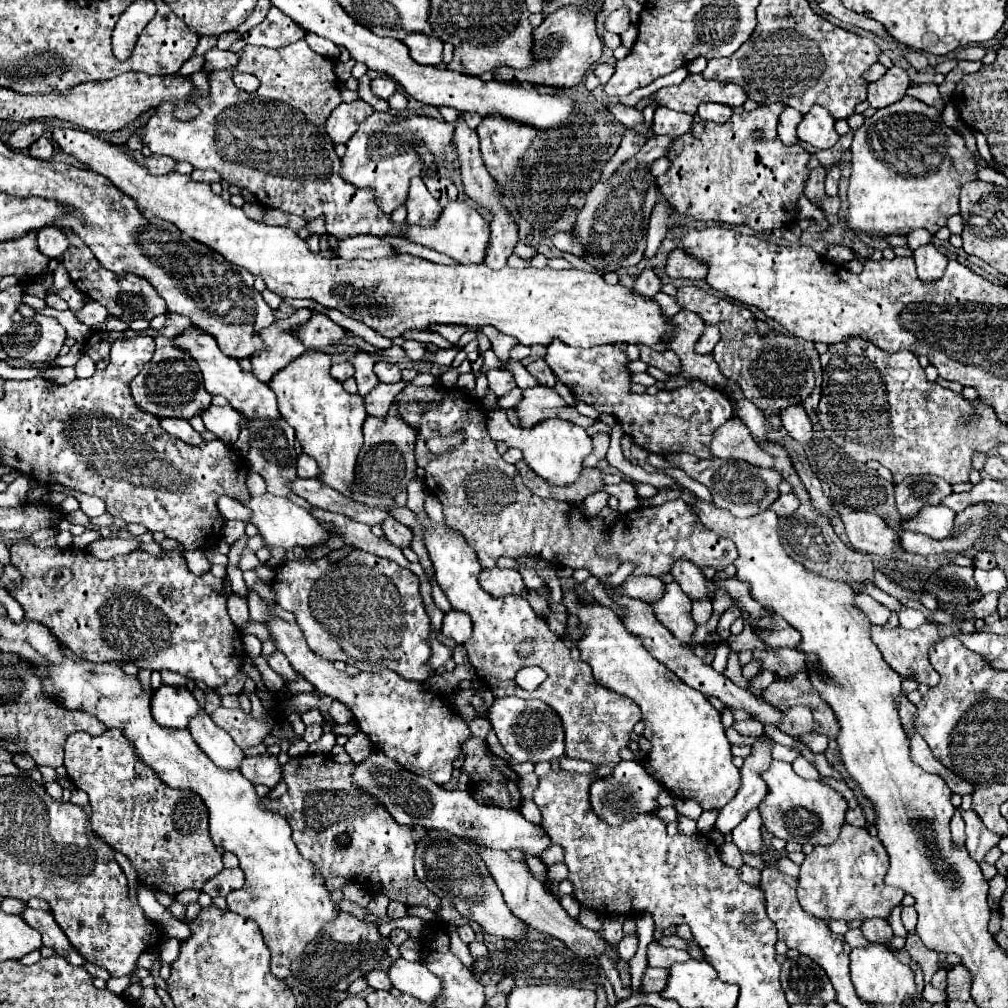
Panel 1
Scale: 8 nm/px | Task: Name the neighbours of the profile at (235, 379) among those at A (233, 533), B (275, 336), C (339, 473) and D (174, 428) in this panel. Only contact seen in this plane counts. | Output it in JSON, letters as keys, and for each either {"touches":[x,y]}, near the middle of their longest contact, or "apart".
{"A":"apart","B":{"touches":[258,379]},"C":{"touches":[276,399]},"D":"apart"}

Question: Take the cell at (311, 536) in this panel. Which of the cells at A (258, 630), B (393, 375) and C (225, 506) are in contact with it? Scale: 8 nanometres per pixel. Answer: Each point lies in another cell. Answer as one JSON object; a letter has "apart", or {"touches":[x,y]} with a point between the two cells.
{"A":"apart","B":"apart","C":{"touches":[249,511]}}

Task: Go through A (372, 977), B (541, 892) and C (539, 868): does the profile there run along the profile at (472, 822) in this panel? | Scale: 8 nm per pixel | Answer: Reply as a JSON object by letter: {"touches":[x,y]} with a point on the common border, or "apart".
{"A":"apart","B":{"touches":[492,848]},"C":{"touches":[532,856]}}

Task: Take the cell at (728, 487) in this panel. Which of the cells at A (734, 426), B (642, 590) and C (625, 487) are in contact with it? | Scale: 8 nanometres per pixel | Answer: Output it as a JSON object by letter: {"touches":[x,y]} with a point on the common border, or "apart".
{"A":{"touches":[742,460]},"B":"apart","C":"apart"}

